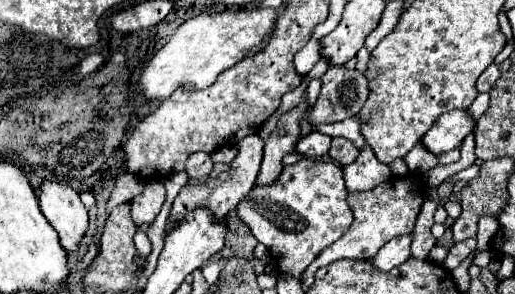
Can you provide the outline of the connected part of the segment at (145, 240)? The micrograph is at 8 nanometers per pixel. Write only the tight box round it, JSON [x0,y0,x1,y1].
[134,224,152,259]

